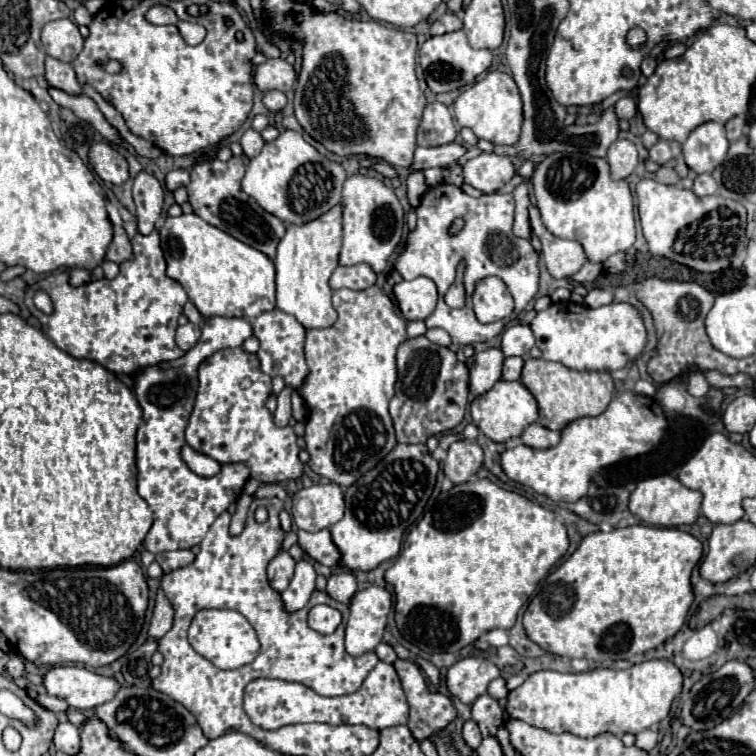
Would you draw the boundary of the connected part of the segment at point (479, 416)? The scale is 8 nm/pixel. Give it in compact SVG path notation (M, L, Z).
M498 380L492 390L474 398L474 402L470 404L470 412L472 412L472 422L480 428L480 432L484 432L494 442L506 442L510 438L520 436L528 424L536 422L538 404L522 382Z

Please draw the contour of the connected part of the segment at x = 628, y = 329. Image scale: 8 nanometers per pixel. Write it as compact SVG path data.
M570 300L556 302L538 312L530 328L544 360L560 362L578 372L620 370L638 358L648 342L642 314L628 302L612 302L600 308L588 308Z

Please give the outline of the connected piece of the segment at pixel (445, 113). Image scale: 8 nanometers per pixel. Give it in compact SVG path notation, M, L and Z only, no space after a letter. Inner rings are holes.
M432 102L426 106L420 128L418 146L442 146L456 138L456 126L450 110L442 102Z

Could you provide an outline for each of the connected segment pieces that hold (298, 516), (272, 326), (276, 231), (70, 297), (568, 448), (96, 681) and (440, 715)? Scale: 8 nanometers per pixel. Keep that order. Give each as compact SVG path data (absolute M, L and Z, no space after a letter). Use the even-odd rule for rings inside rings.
M334 482L302 488L292 498L292 518L300 530L318 532L344 516L344 494Z
M278 308L260 314L254 320L254 336L260 340L260 350L256 352L258 360L260 360L260 370L274 378L274 376L282 376L286 386L292 390L298 390L310 370L306 366L306 358L304 358L304 340L306 340L306 330L302 328L302 324L298 324L298 320L294 320L294 316L280 312Z
M232 156L228 162L214 158L214 160L204 160L194 164L194 168L190 170L192 180L186 186L188 202L194 214L202 216L202 220L206 220L208 224L216 226L222 232L232 234L234 238L242 240L252 248L258 248L266 256L276 258L276 246L280 238L286 234L286 226L282 220L262 210L250 196L246 196L246 192L242 192L240 180L244 176L244 168L246 166L240 156Z
M156 228L148 236L136 234L132 238L132 248L134 260L120 264L116 280L102 278L72 288L66 272L52 272L28 288L24 304L40 320L42 330L58 348L74 358L94 360L112 374L134 378L148 366L158 366L184 356L174 342L174 334L188 294L182 284L166 276L166 260ZM38 290L44 290L50 296L54 306L52 314L44 314L34 306L32 298Z
M620 392L608 408L594 418L578 418L562 430L558 446L536 450L524 444L502 454L502 470L508 478L534 488L554 502L576 502L586 496L592 478L606 466L626 458L636 458L656 448L666 430L666 418L654 398L636 392Z
M52 666L44 674L44 688L50 696L62 698L78 710L92 710L110 700L120 684L114 678L98 676L84 666Z
M396 660L394 668L400 676L410 706L408 728L418 742L456 718L456 708L452 706L450 698L442 696L440 692L430 692L418 664L410 660Z

